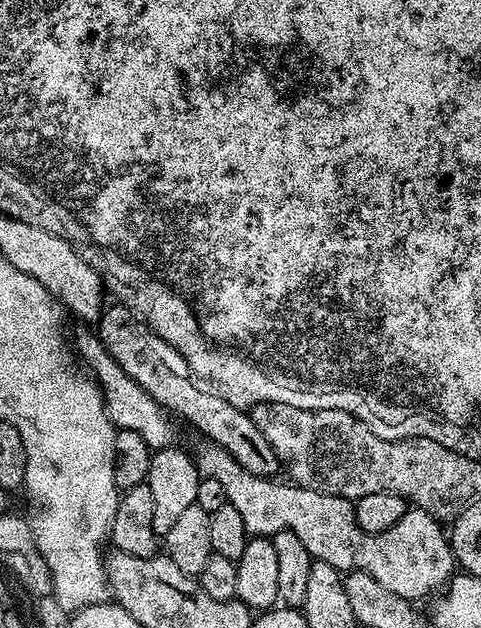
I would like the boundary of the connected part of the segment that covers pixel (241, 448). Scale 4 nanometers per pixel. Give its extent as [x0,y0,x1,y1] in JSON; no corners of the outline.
[97,305,281,479]

